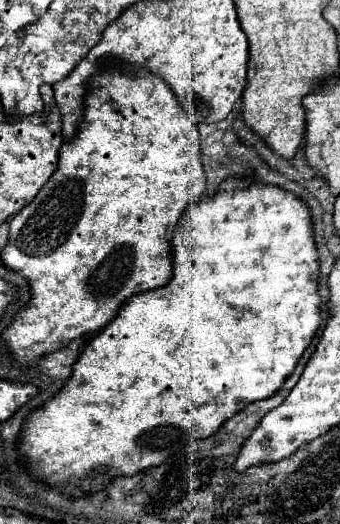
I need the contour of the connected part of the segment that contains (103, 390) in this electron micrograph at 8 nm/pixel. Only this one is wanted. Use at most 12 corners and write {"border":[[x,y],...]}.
{"border":[[228,176],[174,274],[22,426],[104,490],[274,394],[320,326],[310,208]]}

